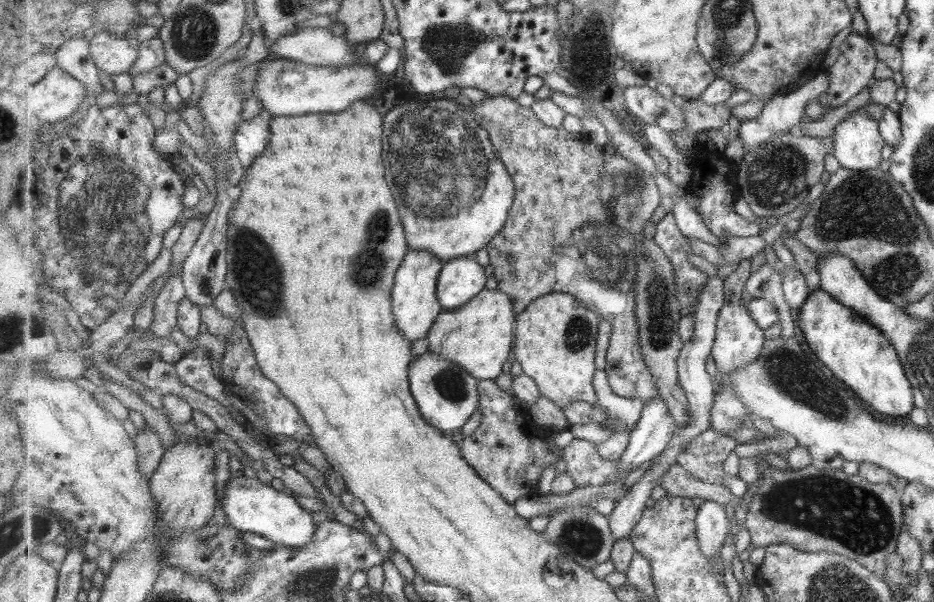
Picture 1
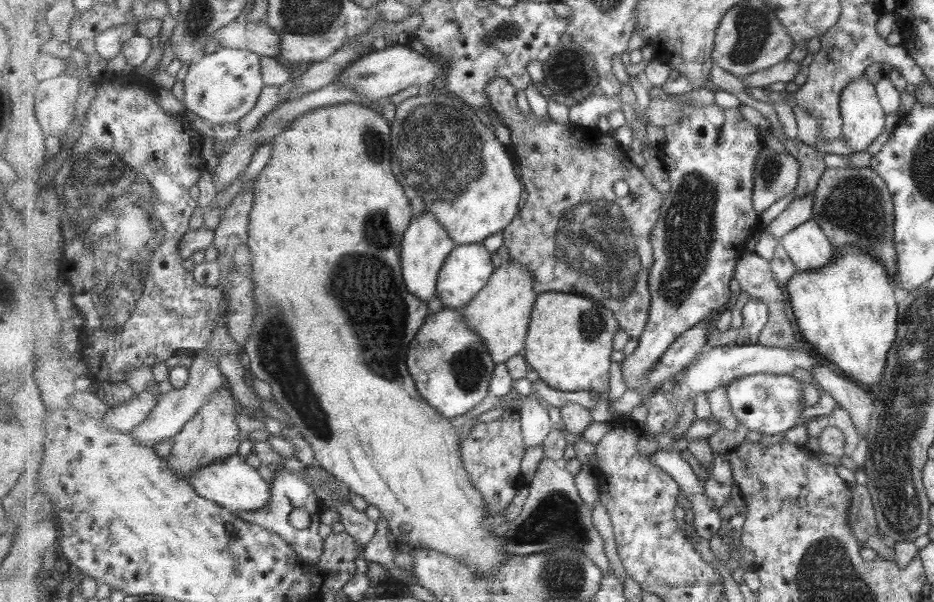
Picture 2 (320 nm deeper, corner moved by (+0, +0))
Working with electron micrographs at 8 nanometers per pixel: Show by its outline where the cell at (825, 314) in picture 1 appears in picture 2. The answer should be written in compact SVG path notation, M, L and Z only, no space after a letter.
M853 245L835 248L837 256L830 264L821 269L798 271L786 284L787 294L793 306L802 336L814 346L818 354L831 364L835 364L848 378L860 382L870 391L873 384L881 381L885 372L886 354L895 340L895 300L893 286L887 284L887 273L884 264L872 257L865 249Z

